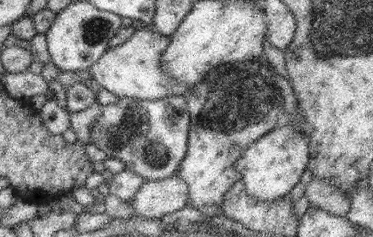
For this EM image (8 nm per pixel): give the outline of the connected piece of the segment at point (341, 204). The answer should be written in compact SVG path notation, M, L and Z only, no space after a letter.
M312 178L306 185L305 195L312 206L344 217L351 208L351 199L326 178Z

